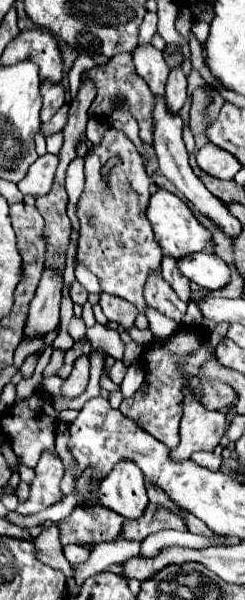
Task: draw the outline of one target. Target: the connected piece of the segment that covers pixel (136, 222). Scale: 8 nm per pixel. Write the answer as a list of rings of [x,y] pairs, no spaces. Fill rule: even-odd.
[[[110,127],[104,131],[104,137],[98,145],[92,145],[90,153],[84,157],[84,173],[86,173],[86,185],[84,185],[84,193],[78,199],[76,205],[76,217],[80,221],[80,239],[78,239],[78,261],[82,261],[100,281],[102,291],[110,293],[110,295],[118,295],[130,303],[134,303],[138,307],[140,313],[144,313],[146,309],[146,301],[144,301],[144,283],[150,271],[160,269],[160,261],[162,261],[162,249],[154,239],[152,227],[146,219],[146,207],[148,207],[148,199],[150,199],[150,177],[146,175],[144,169],[144,159],[138,153],[138,149],[134,147],[134,143],[118,129]],[[110,157],[118,157],[118,165],[114,165],[114,169],[110,169],[110,189],[102,189],[102,165],[106,165],[106,161],[110,161]]]

